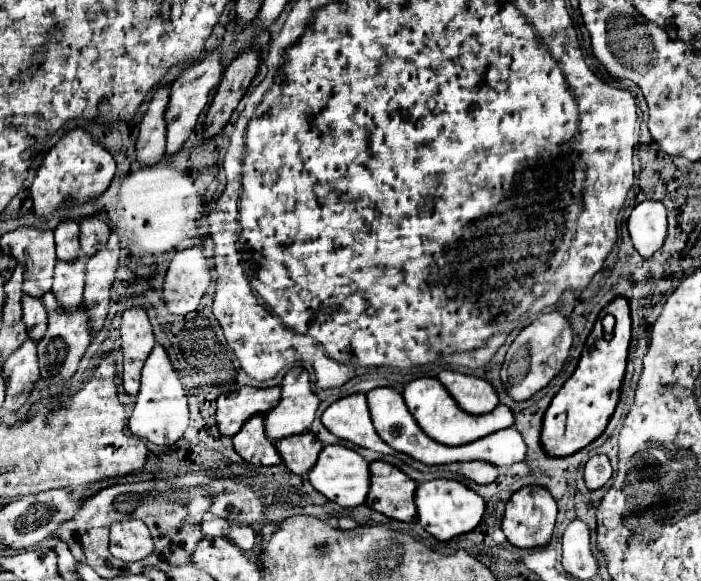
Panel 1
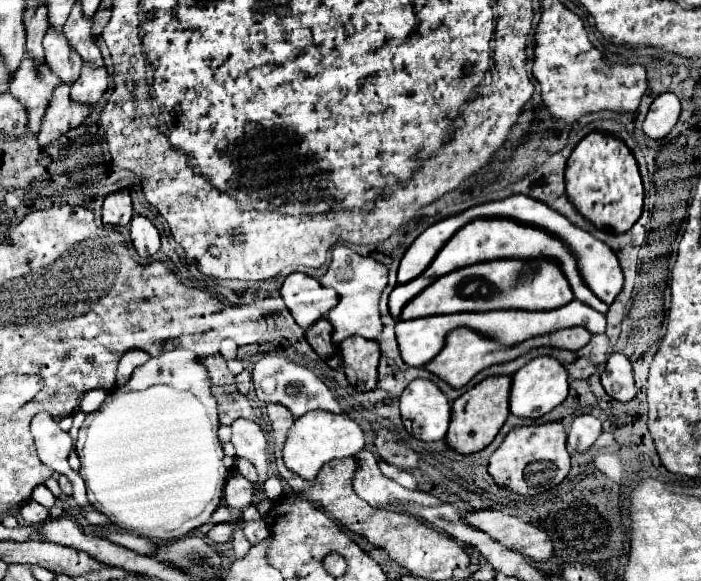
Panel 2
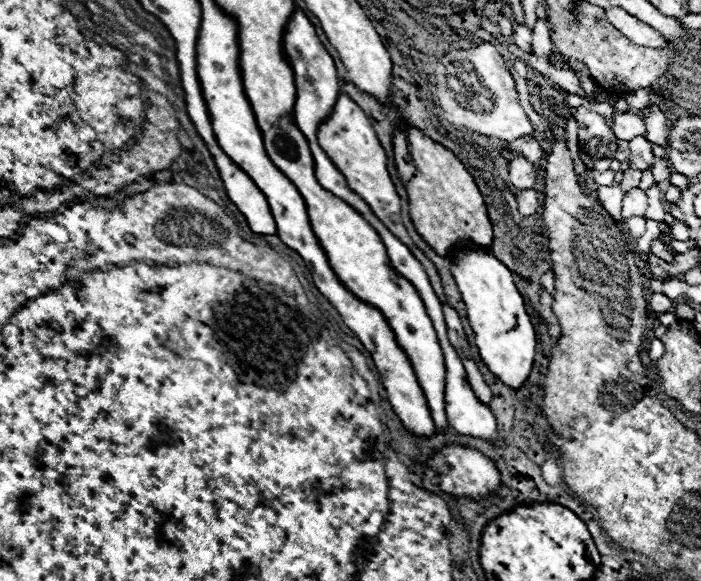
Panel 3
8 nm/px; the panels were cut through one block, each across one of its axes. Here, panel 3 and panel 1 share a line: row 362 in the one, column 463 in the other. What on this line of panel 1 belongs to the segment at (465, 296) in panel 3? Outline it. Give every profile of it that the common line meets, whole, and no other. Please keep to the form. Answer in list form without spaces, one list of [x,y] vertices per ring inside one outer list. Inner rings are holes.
[[[430,480],[430,482],[418,484],[414,500],[416,500],[420,526],[436,540],[442,540],[442,542],[474,530],[480,524],[482,514],[486,510],[484,500],[456,480]]]

